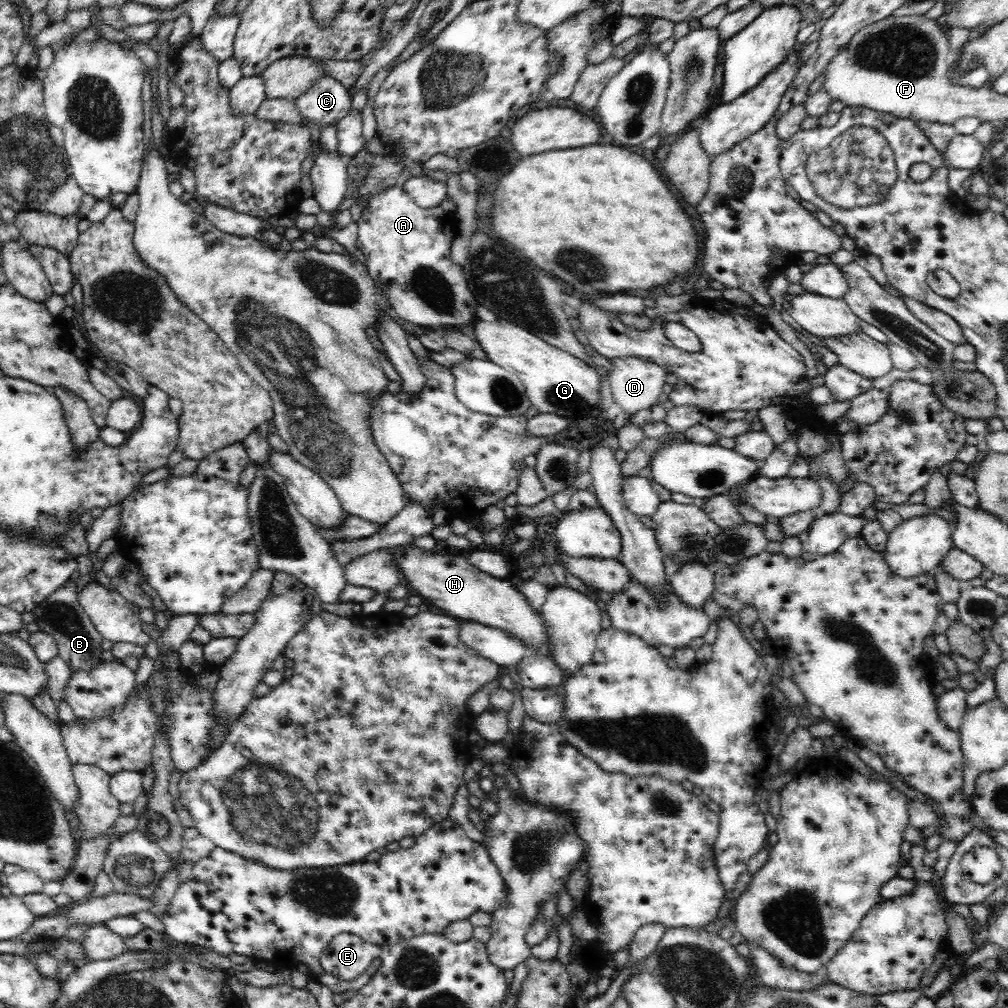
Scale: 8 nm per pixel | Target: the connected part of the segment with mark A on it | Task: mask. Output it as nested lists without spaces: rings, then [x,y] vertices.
[[[396,184],[367,202],[357,226],[355,244],[366,254],[368,275],[376,283],[376,289],[388,299],[394,316],[425,328],[470,328],[470,322],[477,319],[477,302],[466,286],[462,268],[456,266],[450,256],[452,240],[458,236],[454,212],[444,211],[439,205],[424,210]]]

